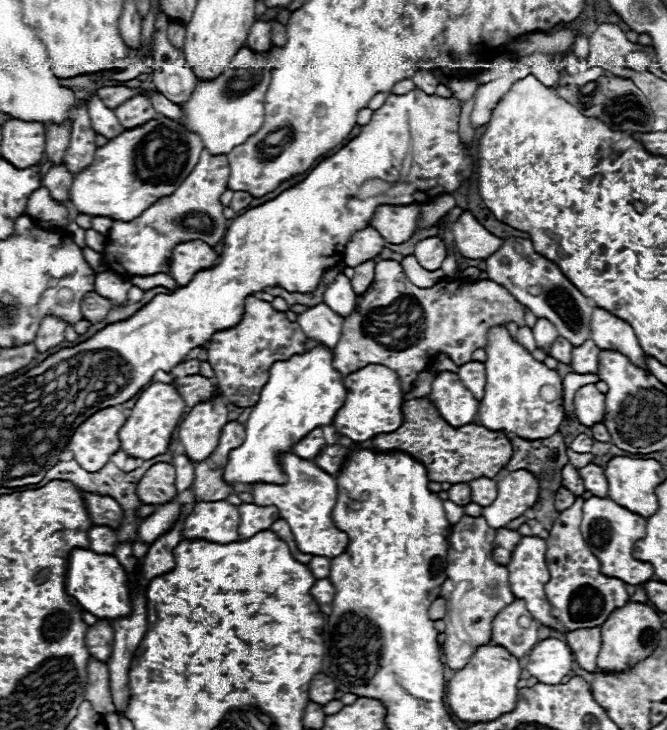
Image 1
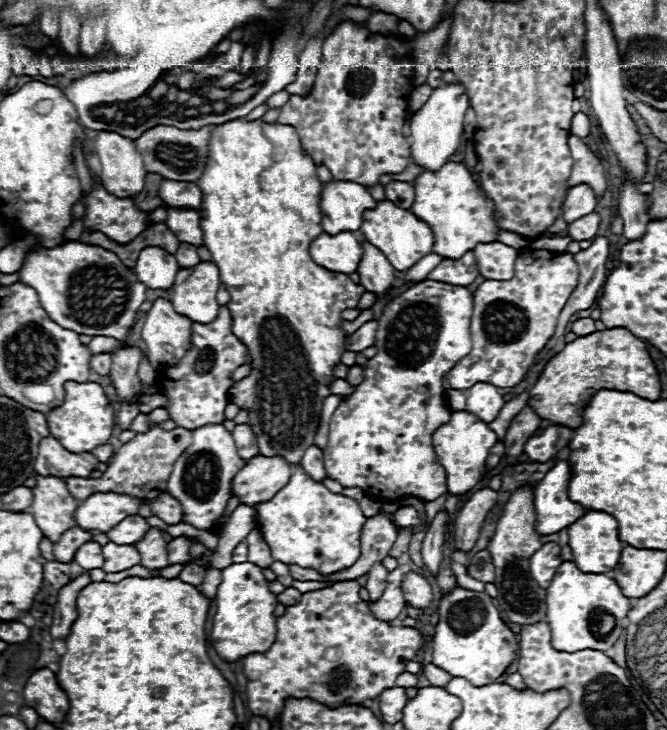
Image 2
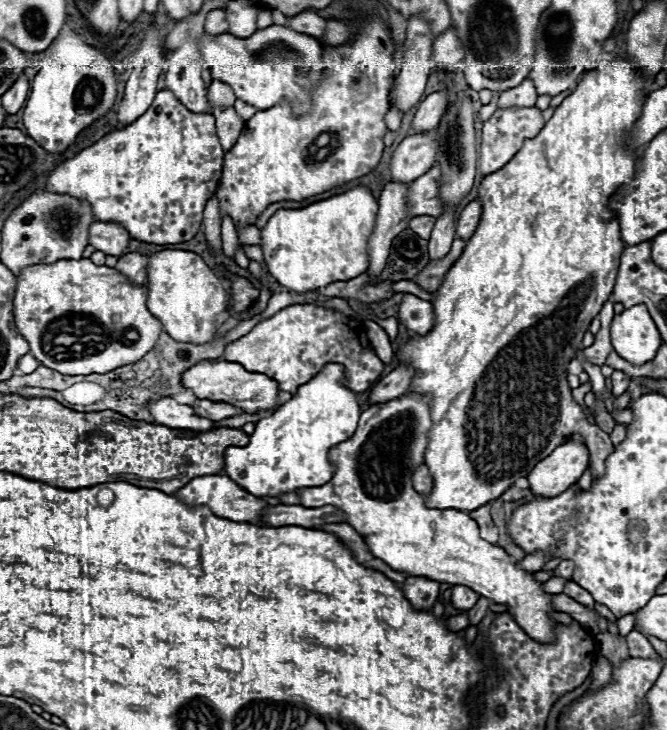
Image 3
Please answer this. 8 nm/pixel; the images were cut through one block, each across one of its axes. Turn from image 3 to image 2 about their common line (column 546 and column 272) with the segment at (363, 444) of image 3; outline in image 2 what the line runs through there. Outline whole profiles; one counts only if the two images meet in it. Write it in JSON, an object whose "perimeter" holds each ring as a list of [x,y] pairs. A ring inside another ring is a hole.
{"perimeter":[[[252,562],[230,564],[220,570],[222,582],[216,592],[216,614],[212,616],[212,648],[224,662],[236,662],[254,652],[266,652],[276,638],[276,594],[268,590],[260,566]]]}

